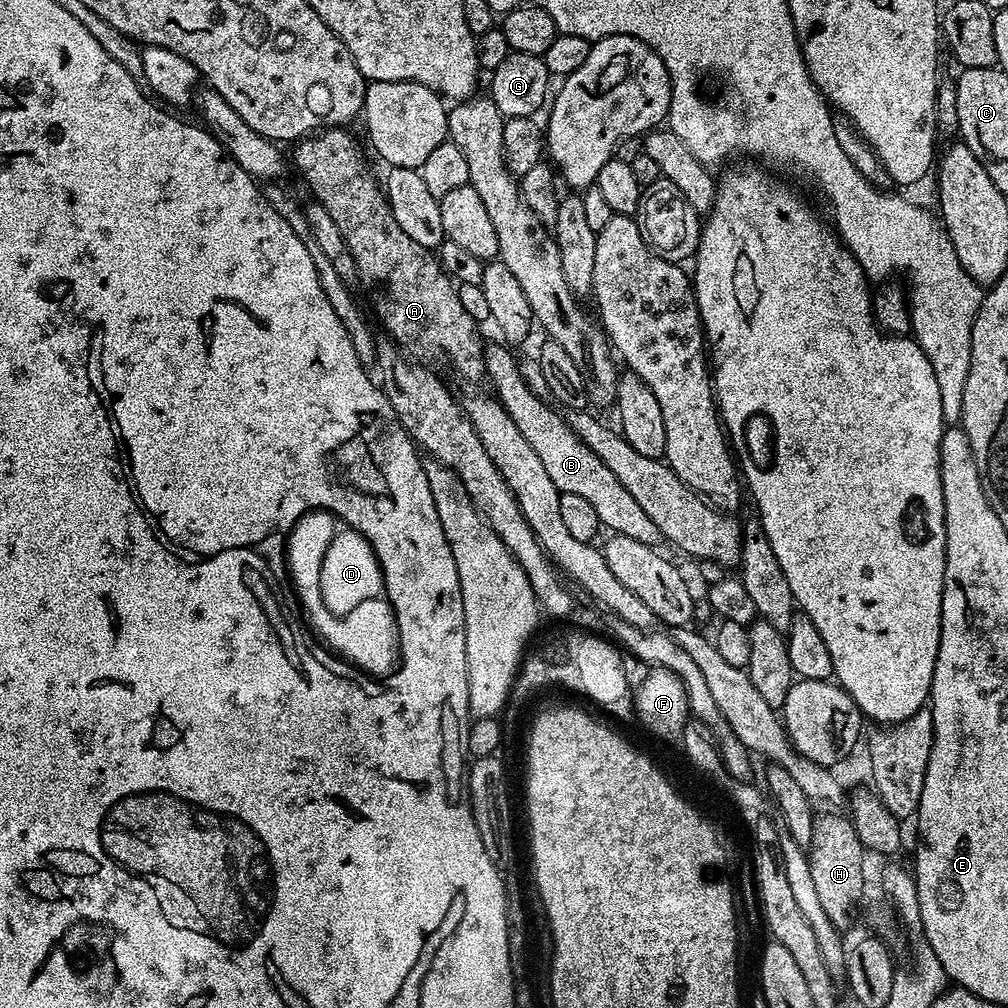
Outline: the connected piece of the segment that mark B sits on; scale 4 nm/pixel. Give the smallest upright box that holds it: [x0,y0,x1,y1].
[484,343,662,545]

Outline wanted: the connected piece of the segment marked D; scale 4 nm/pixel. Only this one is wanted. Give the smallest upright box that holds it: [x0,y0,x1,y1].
[316,517,384,620]

